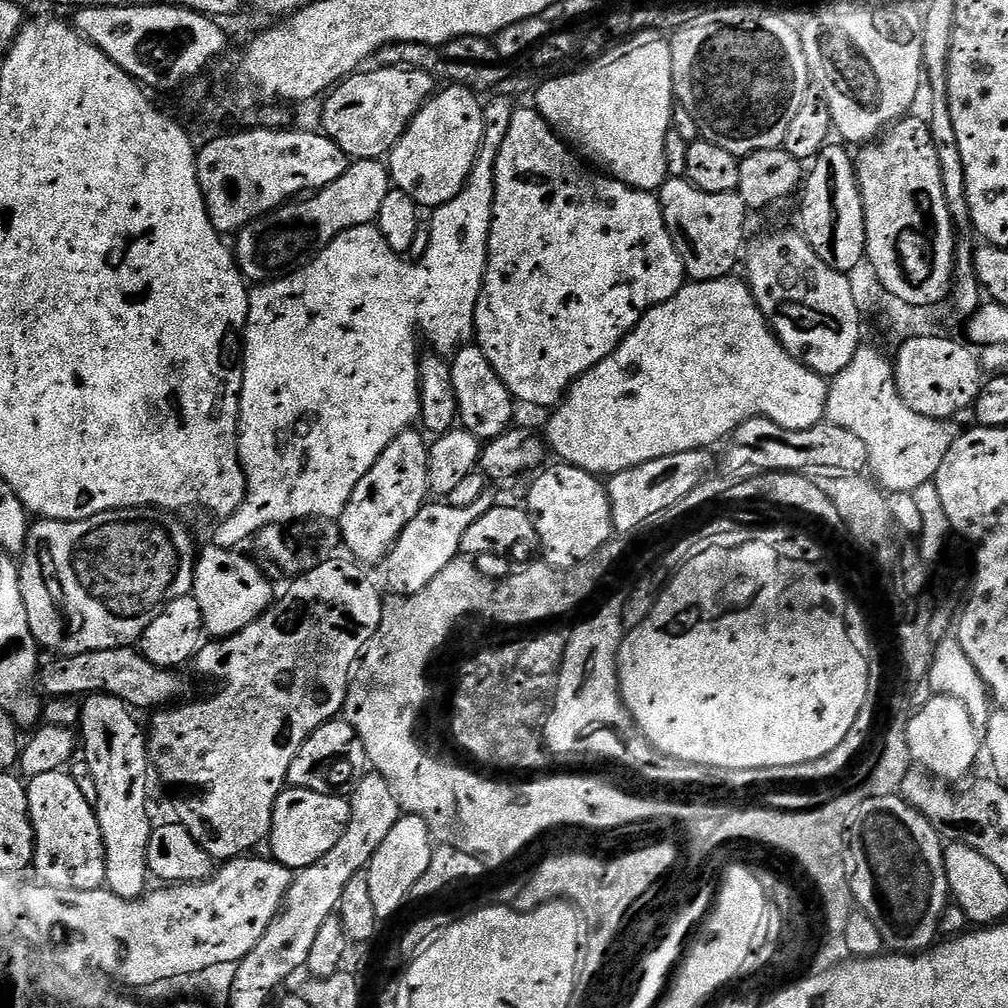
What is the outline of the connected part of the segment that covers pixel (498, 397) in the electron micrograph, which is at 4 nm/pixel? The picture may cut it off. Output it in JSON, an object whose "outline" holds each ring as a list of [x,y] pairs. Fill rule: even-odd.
{"outline":[[[465,346],[459,349],[451,357],[450,363],[454,390],[457,392],[458,420],[463,431],[474,434],[481,442],[487,442],[498,438],[503,432],[513,427],[514,397],[502,382],[502,378],[498,378],[498,374],[490,366],[486,354],[482,354],[480,347]]]}

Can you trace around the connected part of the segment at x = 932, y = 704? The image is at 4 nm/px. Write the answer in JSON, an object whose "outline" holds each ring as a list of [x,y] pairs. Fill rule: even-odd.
{"outline":[[[953,696],[931,697],[915,713],[911,713],[908,724],[910,754],[913,761],[929,776],[937,780],[953,782],[964,780],[972,772],[976,759],[982,756],[982,736],[977,724],[970,718],[970,710]]]}

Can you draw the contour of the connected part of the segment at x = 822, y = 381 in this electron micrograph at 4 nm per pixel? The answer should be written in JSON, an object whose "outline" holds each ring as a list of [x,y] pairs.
{"outline":[[[725,278],[723,280],[698,280],[685,283],[674,298],[662,302],[658,307],[651,308],[647,314],[636,323],[625,340],[612,351],[598,366],[594,366],[587,374],[580,377],[571,388],[562,403],[551,413],[546,431],[546,443],[553,453],[561,456],[564,464],[572,464],[593,474],[608,472],[615,474],[645,464],[651,460],[666,458],[668,455],[682,454],[684,451],[698,451],[711,449],[720,439],[731,437],[732,433],[747,420],[756,416],[763,416],[772,420],[786,430],[810,430],[815,424],[825,419],[829,381],[817,372],[811,372],[807,366],[801,364],[784,349],[776,333],[772,331],[767,320],[764,319],[756,299],[752,296],[752,289],[743,279]]]}

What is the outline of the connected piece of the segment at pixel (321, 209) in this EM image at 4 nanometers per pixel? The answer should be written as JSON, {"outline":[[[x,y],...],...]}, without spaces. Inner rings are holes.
{"outline":[[[358,160],[349,163],[346,174],[338,182],[328,184],[319,192],[313,192],[284,204],[275,212],[247,224],[235,237],[234,255],[236,265],[245,281],[253,285],[282,280],[300,272],[346,230],[354,226],[371,224],[379,212],[385,211],[388,197],[393,189],[390,168],[379,160]]]}

